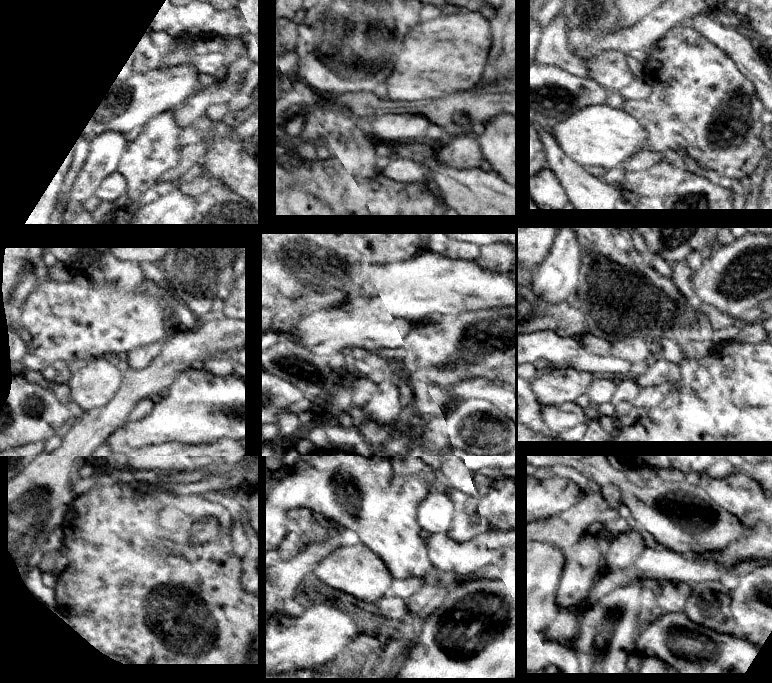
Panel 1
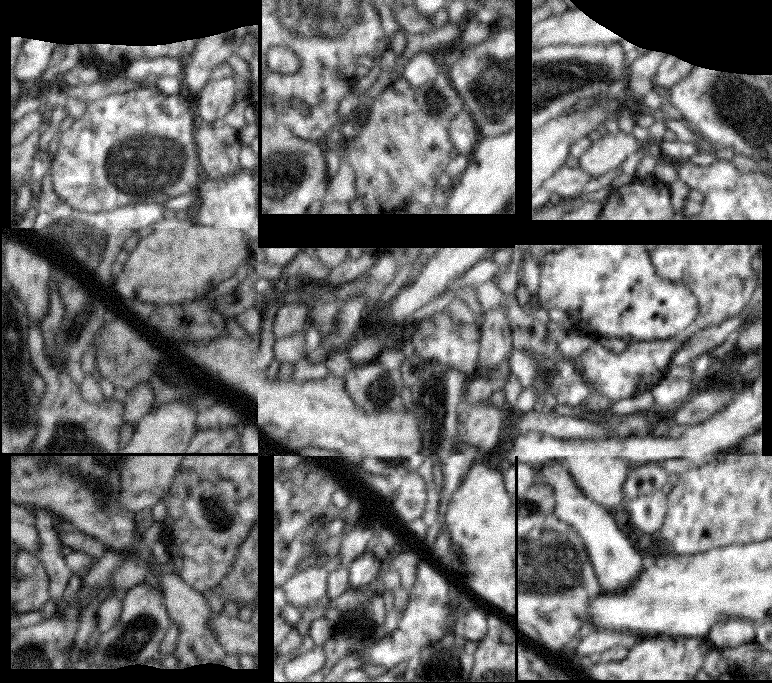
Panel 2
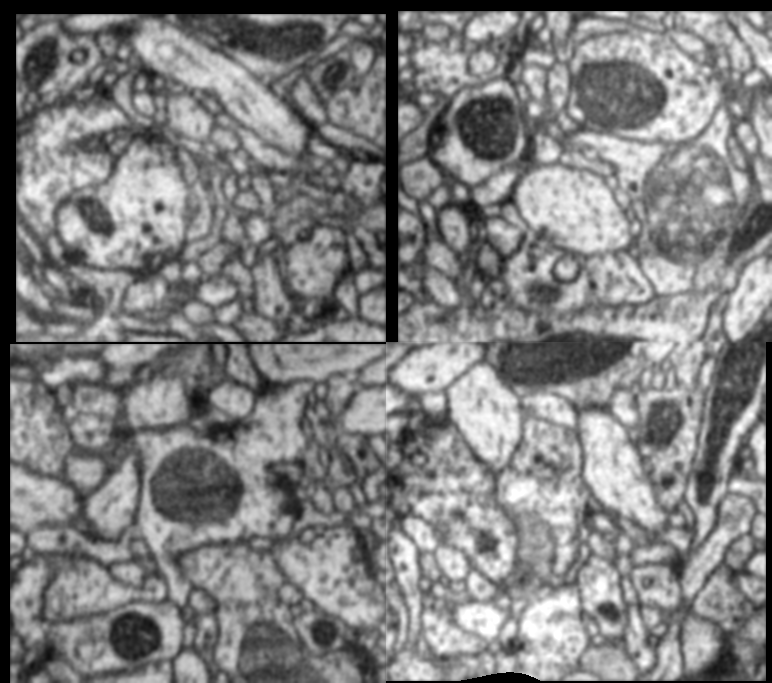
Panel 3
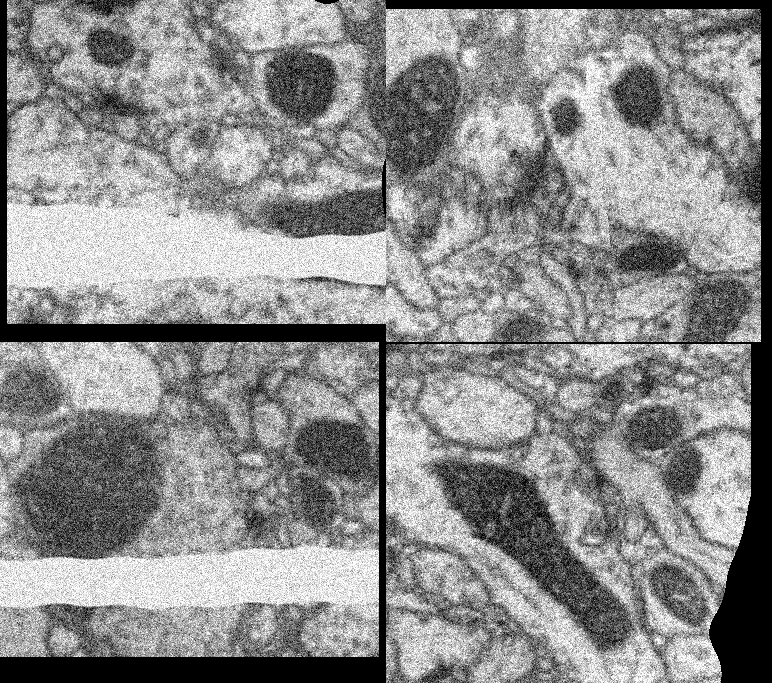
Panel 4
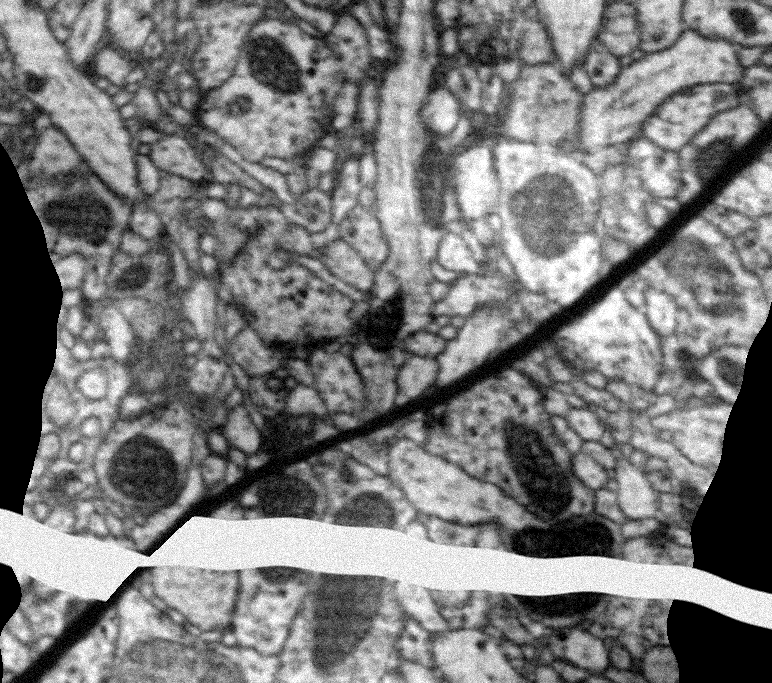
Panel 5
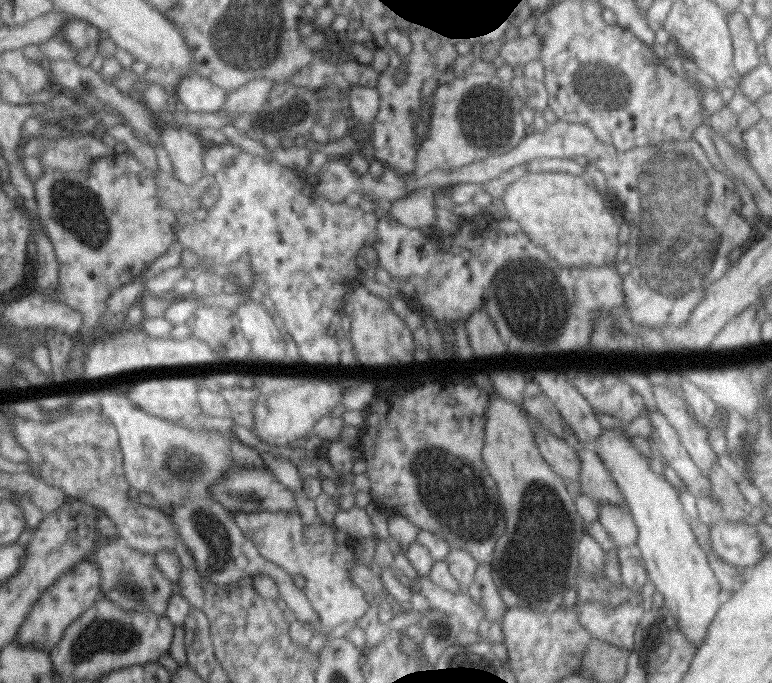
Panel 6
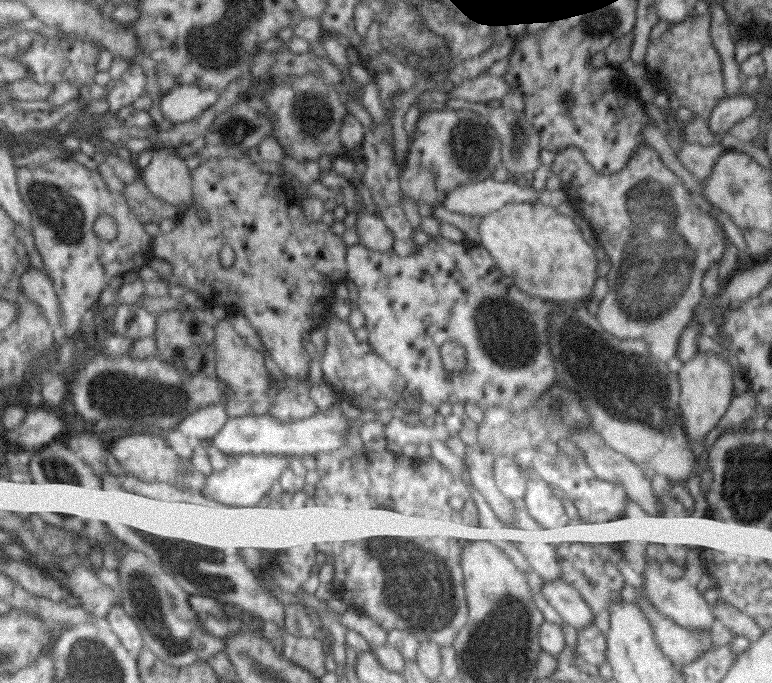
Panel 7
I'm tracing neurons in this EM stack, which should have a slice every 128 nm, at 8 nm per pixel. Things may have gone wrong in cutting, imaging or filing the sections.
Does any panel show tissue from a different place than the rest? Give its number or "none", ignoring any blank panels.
4

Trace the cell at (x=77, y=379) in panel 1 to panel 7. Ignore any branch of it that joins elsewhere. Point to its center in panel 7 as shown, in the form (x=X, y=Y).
(x=168, y=178)

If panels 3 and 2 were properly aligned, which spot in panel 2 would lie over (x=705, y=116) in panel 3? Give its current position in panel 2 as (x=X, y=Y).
(x=62, y=182)

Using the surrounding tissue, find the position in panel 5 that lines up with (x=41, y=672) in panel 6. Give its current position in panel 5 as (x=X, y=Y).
(x=768, y=101)

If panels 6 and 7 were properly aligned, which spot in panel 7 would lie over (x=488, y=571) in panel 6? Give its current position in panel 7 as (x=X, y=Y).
(x=451, y=656)

